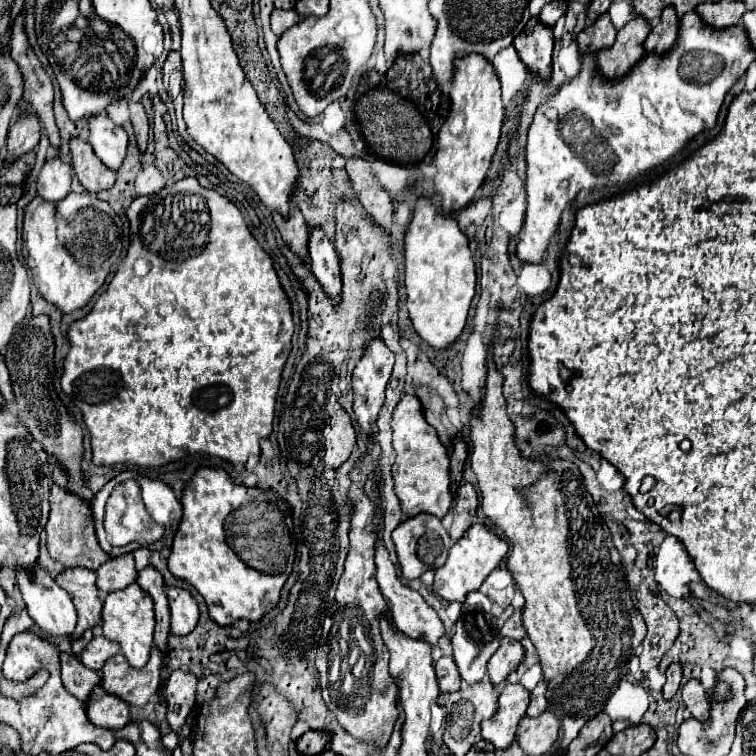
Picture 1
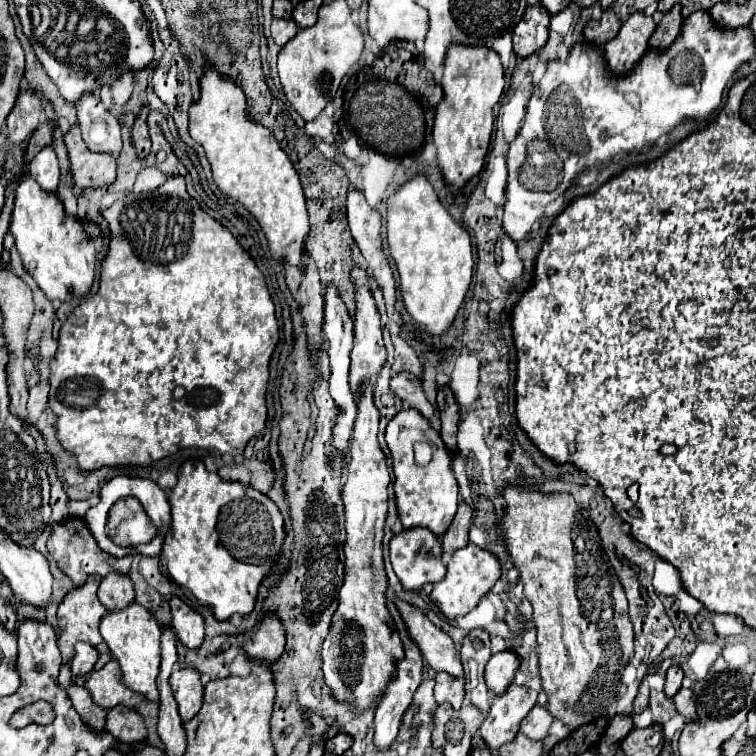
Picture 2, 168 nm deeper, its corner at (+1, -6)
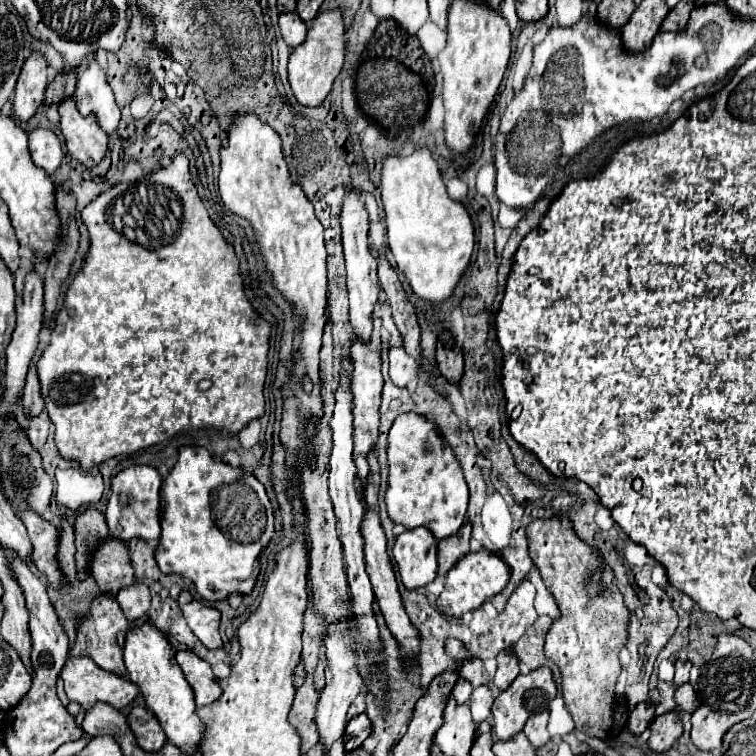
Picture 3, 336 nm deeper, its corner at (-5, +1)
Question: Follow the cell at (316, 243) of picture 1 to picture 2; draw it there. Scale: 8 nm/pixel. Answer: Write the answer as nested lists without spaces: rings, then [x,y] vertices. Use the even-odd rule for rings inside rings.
[[[326,284],[326,294],[324,294],[324,334],[330,346],[330,396],[334,398],[334,402],[340,408],[338,414],[338,422],[334,428],[334,436],[332,436],[332,446],[336,446],[340,452],[348,450],[348,438],[352,434],[354,428],[354,420],[356,420],[356,400],[350,392],[350,384],[348,384],[348,368],[350,368],[350,350],[352,350],[352,340],[354,340],[354,320],[350,318],[346,304],[340,300],[338,288],[336,284]]]

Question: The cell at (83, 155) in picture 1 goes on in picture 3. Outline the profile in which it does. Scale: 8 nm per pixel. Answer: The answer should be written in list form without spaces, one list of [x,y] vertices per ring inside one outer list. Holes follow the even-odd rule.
[[[72,97],[60,101],[60,131],[66,141],[66,149],[82,165],[94,167],[108,151],[108,135],[102,133],[96,117],[90,113],[82,117]]]

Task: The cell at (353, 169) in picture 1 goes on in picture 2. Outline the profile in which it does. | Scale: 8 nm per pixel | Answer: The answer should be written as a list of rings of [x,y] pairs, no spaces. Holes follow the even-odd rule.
[[[348,190],[348,200],[346,200],[346,208],[348,208],[348,224],[350,224],[350,230],[352,230],[352,236],[362,252],[362,256],[368,260],[368,268],[370,268],[370,274],[376,278],[376,282],[380,284],[382,292],[384,292],[384,300],[386,300],[386,310],[388,310],[388,318],[396,324],[402,324],[402,316],[396,312],[396,282],[394,282],[394,274],[392,274],[392,268],[388,264],[388,256],[384,254],[384,246],[382,246],[382,216],[378,210],[370,208],[366,198],[364,198],[364,192],[360,190]]]

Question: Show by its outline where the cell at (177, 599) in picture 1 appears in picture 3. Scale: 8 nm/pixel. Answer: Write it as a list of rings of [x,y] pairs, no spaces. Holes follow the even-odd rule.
[[[182,591],[178,597],[180,609],[184,619],[188,621],[192,633],[208,647],[208,649],[218,649],[222,647],[222,639],[218,633],[220,627],[220,611],[202,605],[196,601],[188,591]]]

